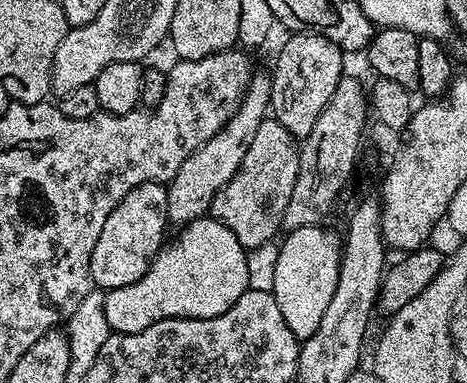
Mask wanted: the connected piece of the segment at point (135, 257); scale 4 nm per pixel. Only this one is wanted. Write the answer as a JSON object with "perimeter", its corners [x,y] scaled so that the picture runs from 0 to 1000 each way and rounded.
{"perimeter":[[[315,473],[278,496],[253,540],[236,551],[236,572],[227,572],[210,634],[201,634],[201,666],[193,666],[199,747],[214,760],[238,760],[304,728],[321,687],[343,663],[358,598],[364,598],[358,491],[340,473]]]}

